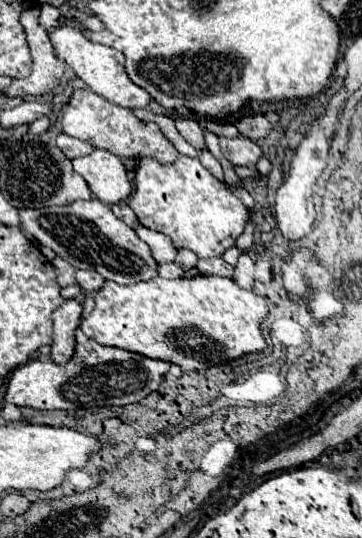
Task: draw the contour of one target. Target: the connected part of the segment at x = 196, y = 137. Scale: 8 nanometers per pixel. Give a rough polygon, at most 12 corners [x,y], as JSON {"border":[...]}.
{"border":[[178,119],[180,135],[198,151],[206,149],[202,125]]}

